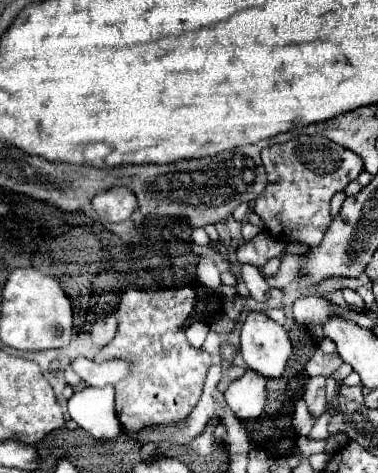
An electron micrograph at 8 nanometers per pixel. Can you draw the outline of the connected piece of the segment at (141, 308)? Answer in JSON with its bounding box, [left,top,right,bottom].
[99,288,211,432]

